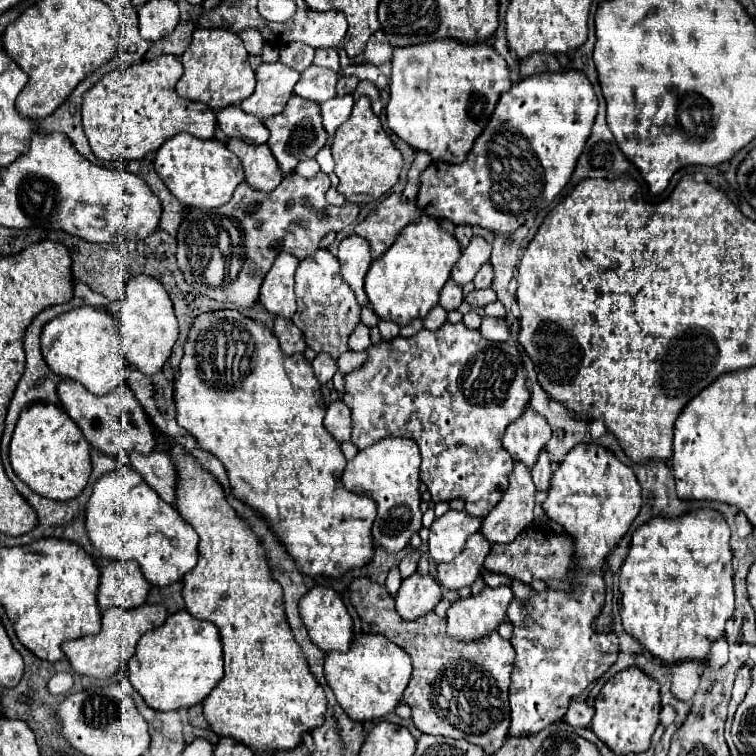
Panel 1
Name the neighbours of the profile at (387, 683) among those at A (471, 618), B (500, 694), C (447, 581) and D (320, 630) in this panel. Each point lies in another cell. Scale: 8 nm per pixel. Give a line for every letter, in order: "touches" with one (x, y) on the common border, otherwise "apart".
A: apart
B: touches (401, 648)
C: apart
D: touches (340, 650)

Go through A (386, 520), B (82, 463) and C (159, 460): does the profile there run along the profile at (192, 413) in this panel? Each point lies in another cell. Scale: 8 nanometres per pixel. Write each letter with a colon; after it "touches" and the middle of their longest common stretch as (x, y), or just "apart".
A: touches (367, 496)
B: apart
C: apart

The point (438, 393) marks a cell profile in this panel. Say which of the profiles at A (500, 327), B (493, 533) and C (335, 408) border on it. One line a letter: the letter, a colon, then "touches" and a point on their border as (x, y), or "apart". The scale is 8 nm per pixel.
A: touches (491, 339)
B: touches (503, 493)
C: touches (350, 416)

